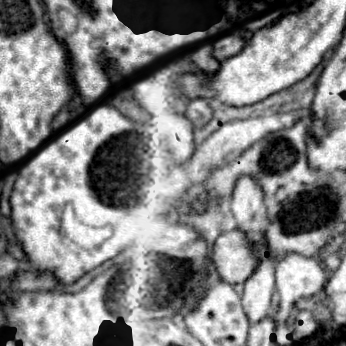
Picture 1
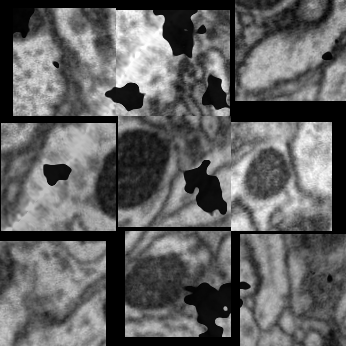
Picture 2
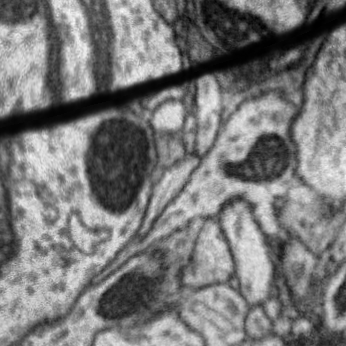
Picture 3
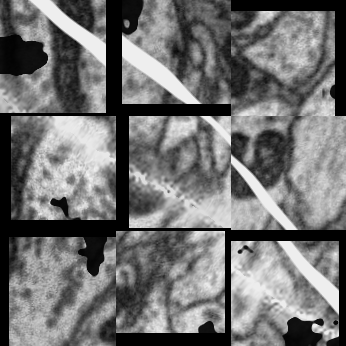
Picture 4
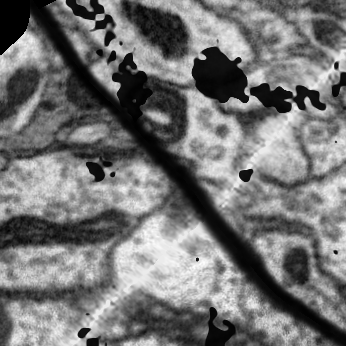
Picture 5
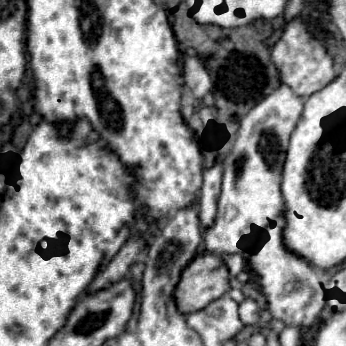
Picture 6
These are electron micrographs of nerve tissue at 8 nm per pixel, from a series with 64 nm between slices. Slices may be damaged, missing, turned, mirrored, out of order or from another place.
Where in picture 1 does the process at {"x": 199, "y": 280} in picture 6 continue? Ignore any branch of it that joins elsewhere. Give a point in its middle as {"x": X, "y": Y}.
{"x": 236, "y": 260}

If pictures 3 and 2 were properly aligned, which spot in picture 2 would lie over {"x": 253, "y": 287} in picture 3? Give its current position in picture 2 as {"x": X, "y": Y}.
{"x": 266, "y": 304}

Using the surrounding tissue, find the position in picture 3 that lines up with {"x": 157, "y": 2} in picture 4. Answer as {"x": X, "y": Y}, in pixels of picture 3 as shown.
{"x": 159, "y": 39}

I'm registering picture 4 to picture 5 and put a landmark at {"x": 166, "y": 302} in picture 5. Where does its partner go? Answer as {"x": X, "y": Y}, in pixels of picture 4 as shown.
{"x": 28, "y": 163}

